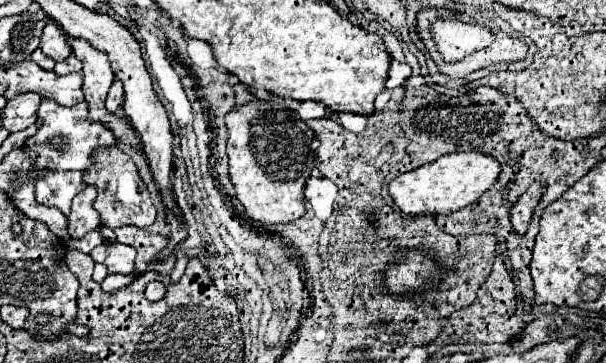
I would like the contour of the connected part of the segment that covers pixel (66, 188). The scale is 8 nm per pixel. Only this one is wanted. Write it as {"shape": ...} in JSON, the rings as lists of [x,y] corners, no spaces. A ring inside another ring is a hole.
{"shape":[[[44,170],[32,178],[36,202],[58,208],[64,216],[70,214],[72,198],[86,186],[82,172],[52,172]]]}

